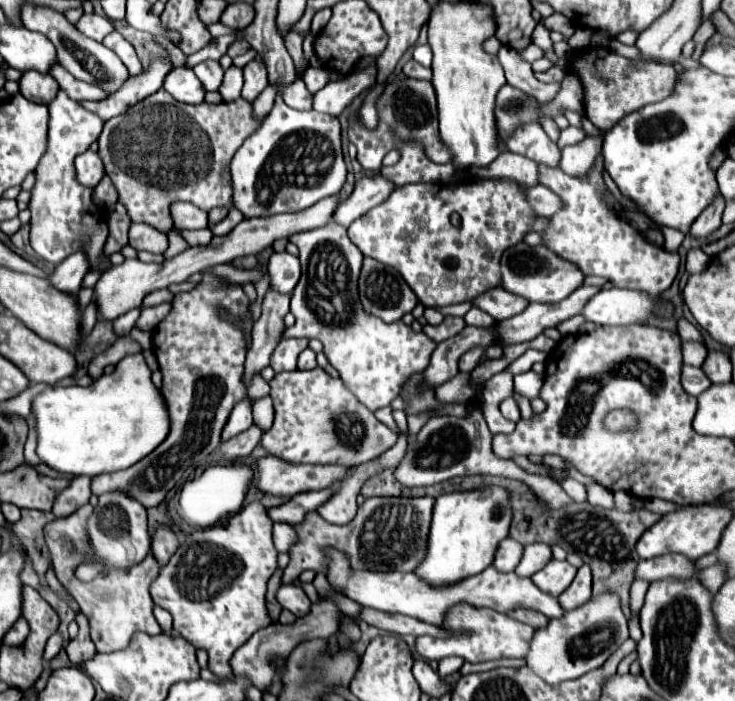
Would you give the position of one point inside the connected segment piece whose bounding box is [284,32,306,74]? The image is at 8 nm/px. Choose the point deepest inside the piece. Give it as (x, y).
(294, 40)

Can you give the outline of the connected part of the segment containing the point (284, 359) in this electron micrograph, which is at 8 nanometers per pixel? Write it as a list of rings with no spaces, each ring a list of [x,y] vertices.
[[[284,338],[274,354],[272,354],[272,370],[278,374],[278,372],[284,372],[284,370],[296,370],[298,368],[298,356],[300,352],[308,346],[308,340],[306,338]]]

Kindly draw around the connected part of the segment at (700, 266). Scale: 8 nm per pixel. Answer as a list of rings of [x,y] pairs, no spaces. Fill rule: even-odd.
[[[690,250],[688,260],[686,260],[686,270],[688,274],[700,274],[702,270],[708,268],[710,258],[702,250]]]

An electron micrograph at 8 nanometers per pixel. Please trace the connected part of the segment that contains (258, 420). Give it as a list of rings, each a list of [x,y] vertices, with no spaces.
[[[266,396],[254,402],[254,424],[258,424],[264,432],[272,428],[274,422],[274,406],[272,398]]]

